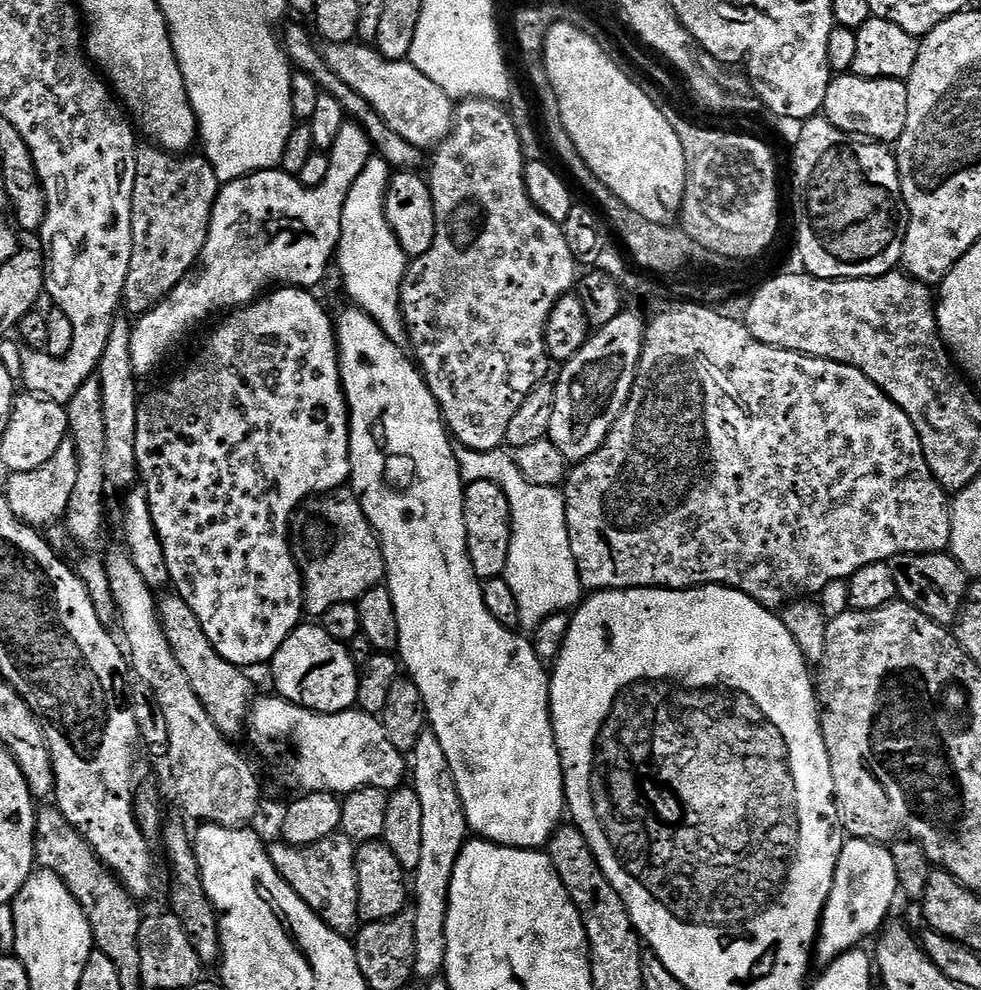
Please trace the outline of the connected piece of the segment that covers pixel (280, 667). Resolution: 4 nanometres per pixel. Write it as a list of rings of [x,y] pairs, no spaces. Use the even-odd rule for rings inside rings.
[[[304,622],[282,642],[270,662],[275,691],[291,704],[322,716],[347,712],[356,704],[359,686],[358,666],[351,660],[349,649],[339,644],[319,623]]]

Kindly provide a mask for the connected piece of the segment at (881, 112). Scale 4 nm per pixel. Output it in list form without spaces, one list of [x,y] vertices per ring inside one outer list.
[[[836,74],[829,79],[824,95],[823,119],[853,138],[867,138],[885,146],[895,145],[906,126],[908,86],[890,78],[866,78],[855,74]]]

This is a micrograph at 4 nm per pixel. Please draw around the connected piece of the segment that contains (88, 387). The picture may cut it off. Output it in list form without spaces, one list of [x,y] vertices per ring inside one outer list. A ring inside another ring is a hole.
[[[81,379],[74,398],[68,401],[68,430],[78,454],[78,482],[74,482],[74,494],[70,494],[66,521],[76,536],[92,536],[104,528],[104,435],[106,418],[102,418],[102,386],[99,379]]]

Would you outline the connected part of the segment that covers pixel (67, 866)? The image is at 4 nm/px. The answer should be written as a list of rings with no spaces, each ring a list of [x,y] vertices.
[[[41,807],[36,814],[36,863],[41,869],[58,874],[84,908],[92,927],[95,947],[117,964],[121,973],[135,973],[138,968],[136,939],[140,933],[142,911],[131,892],[105,868],[96,851],[84,841],[76,827],[60,813],[59,808]]]

